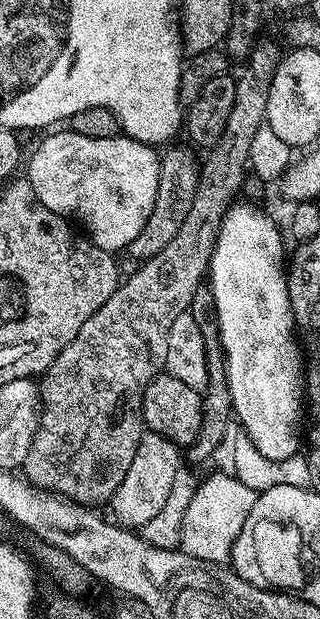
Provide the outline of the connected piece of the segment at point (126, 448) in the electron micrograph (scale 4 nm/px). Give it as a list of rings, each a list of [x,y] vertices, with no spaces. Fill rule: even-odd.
[[[271,46],[263,47],[261,54],[249,54],[247,69],[236,77],[235,103],[227,120],[226,131],[219,138],[219,143],[208,151],[205,167],[200,167],[195,204],[191,204],[191,212],[187,212],[179,232],[175,232],[171,244],[167,244],[163,252],[144,259],[138,265],[141,267],[126,282],[124,279],[118,285],[111,300],[107,300],[107,304],[103,304],[103,308],[99,308],[99,312],[95,312],[95,316],[91,316],[91,320],[79,328],[75,340],[71,340],[71,344],[67,344],[67,348],[63,348],[63,352],[59,352],[45,373],[40,375],[37,431],[31,440],[23,467],[23,477],[31,485],[40,490],[53,491],[80,506],[97,508],[100,502],[108,503],[112,499],[115,488],[119,488],[123,476],[127,476],[127,468],[131,468],[131,460],[135,460],[143,433],[143,392],[155,375],[164,371],[167,332],[171,332],[175,316],[190,309],[192,297],[203,286],[217,242],[217,229],[221,227],[221,218],[236,199],[233,197],[242,191],[246,183],[251,145],[259,128],[266,123],[270,84],[280,59]]]

